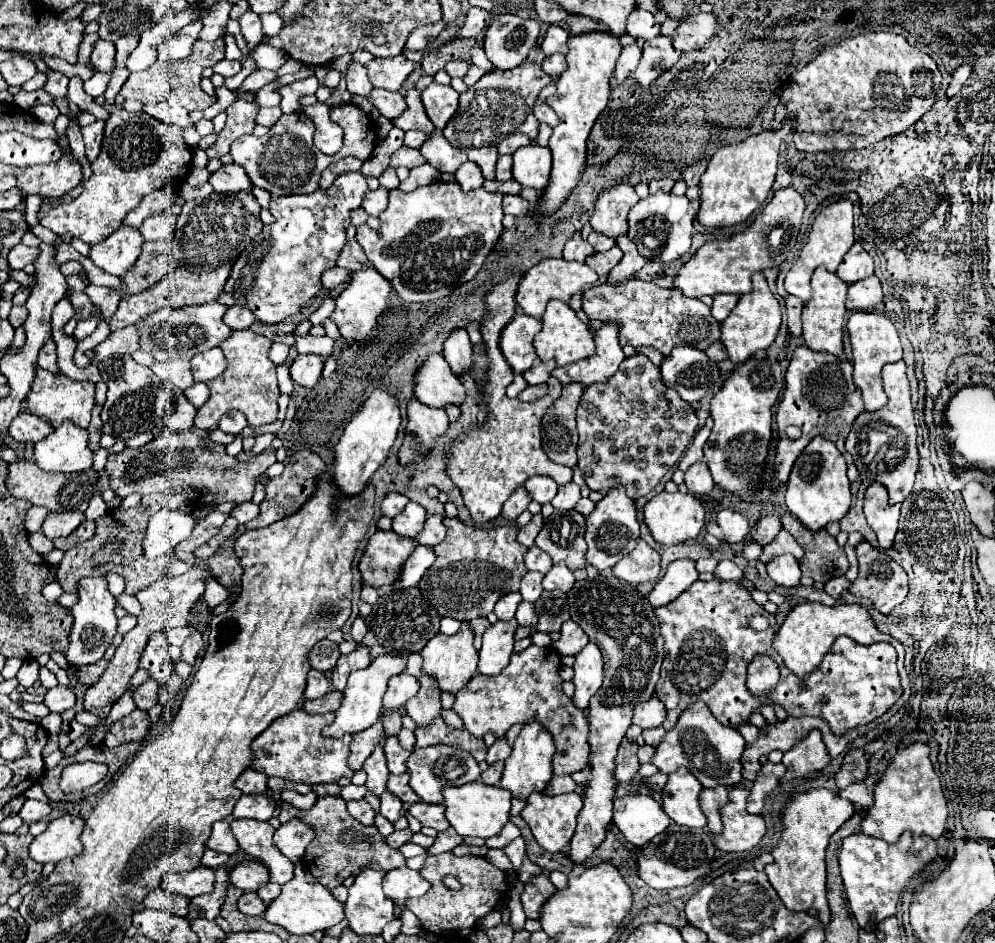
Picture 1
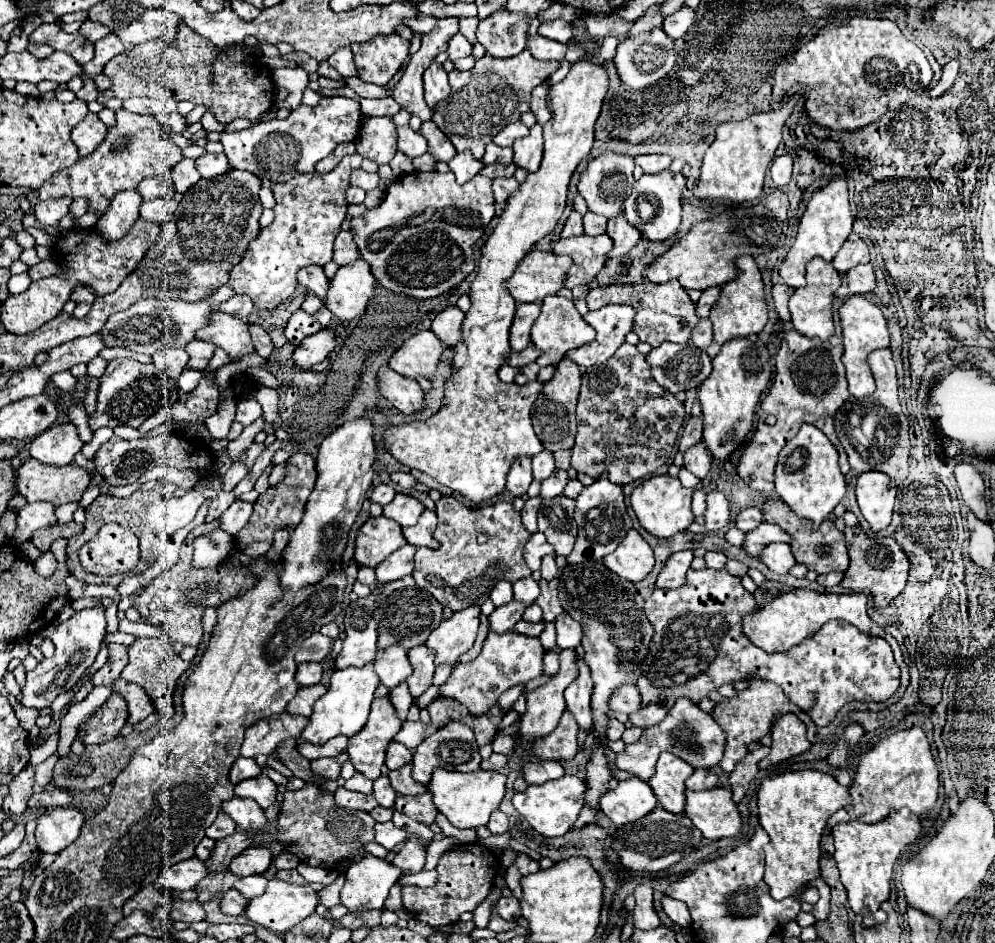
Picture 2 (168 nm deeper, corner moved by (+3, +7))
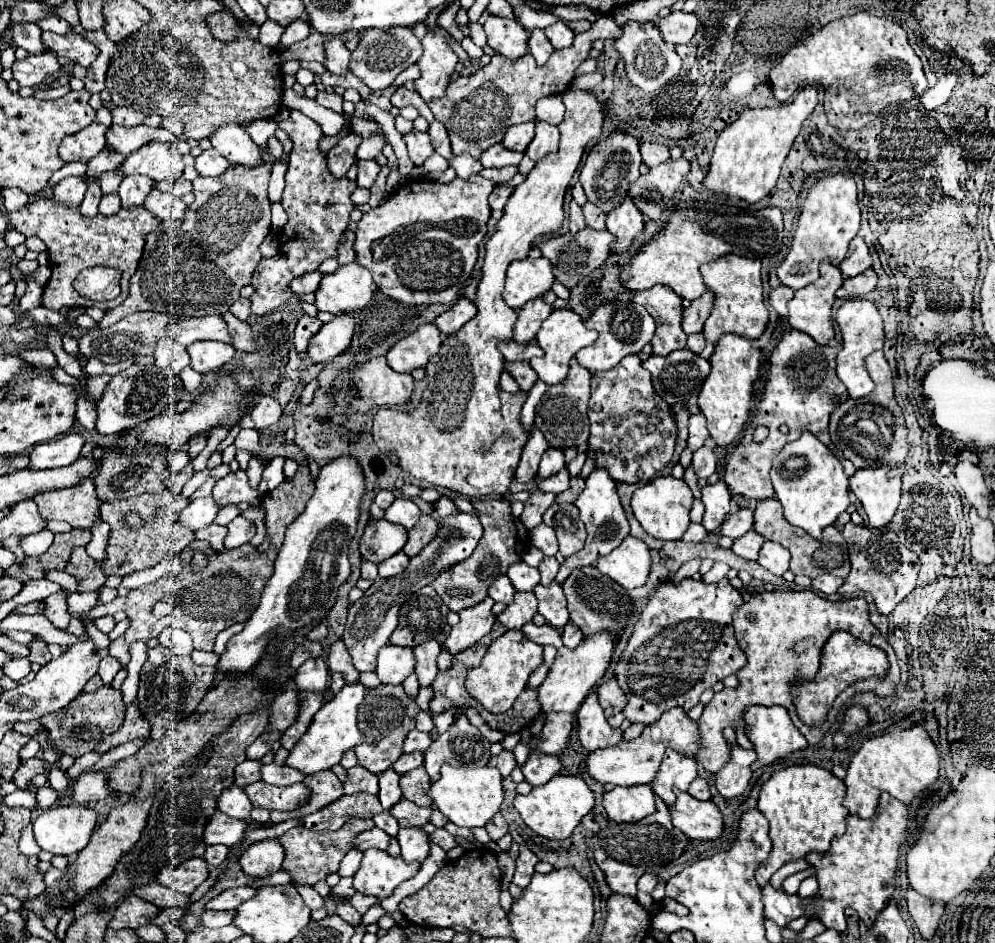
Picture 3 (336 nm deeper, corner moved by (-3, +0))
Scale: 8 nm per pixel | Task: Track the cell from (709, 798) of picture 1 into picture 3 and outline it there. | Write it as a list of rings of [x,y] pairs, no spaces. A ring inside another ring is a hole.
[[[700,777],[690,783],[688,793],[690,793],[692,797],[700,799],[700,801],[708,801],[708,799],[710,799],[710,787],[708,787],[708,783],[706,783],[704,779],[700,779]]]

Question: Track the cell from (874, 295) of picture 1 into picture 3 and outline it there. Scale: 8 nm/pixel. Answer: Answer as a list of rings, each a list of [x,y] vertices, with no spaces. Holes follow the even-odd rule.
[[[866,269],[860,277],[850,277],[844,281],[844,285],[838,289],[838,297],[850,299],[850,297],[862,297],[876,287],[876,273],[874,269]]]

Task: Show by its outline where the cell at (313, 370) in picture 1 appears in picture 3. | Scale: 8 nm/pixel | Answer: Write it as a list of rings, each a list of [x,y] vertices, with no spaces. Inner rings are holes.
[[[336,315],[332,321],[324,323],[320,331],[310,339],[308,357],[314,363],[328,363],[340,353],[344,353],[354,335],[354,319],[350,315]]]

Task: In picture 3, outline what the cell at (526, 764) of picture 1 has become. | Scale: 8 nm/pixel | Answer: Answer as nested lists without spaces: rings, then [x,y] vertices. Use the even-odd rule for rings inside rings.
[[[598,631],[590,637],[584,637],[582,643],[576,649],[568,649],[568,647],[560,647],[554,659],[554,665],[550,667],[544,683],[540,685],[538,693],[540,693],[540,705],[542,705],[542,713],[550,713],[550,711],[576,711],[582,701],[586,699],[586,695],[598,687],[598,681],[604,677],[610,659],[612,659],[612,651],[614,651],[614,633],[612,631]]]

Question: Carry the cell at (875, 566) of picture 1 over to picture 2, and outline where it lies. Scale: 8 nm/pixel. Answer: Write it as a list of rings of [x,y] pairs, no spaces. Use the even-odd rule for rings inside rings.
[[[860,526],[846,528],[844,536],[850,554],[850,568],[844,574],[842,586],[852,592],[870,592],[876,608],[886,606],[904,590],[908,580],[908,558],[904,556],[904,550],[892,538],[870,538]]]

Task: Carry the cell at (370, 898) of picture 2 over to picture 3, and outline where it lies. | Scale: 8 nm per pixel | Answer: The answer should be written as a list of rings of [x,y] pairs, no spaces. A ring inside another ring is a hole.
[[[382,849],[364,851],[360,869],[354,875],[354,889],[364,895],[386,899],[402,881],[414,877],[422,863],[406,863],[402,857],[392,857]]]

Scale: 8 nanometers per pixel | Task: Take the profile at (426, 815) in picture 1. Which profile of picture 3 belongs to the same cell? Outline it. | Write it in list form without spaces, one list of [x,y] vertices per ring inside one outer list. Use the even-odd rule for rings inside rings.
[[[400,799],[390,813],[396,817],[400,827],[424,827],[430,821],[432,807],[418,807],[408,799]]]

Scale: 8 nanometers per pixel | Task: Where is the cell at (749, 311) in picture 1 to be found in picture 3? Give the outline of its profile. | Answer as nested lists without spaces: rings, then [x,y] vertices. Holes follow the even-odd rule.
[[[720,255],[710,263],[700,267],[704,285],[714,293],[714,303],[710,315],[704,323],[704,337],[710,343],[716,343],[724,333],[736,333],[746,339],[758,339],[768,323],[768,309],[762,299],[762,281],[760,281],[760,261],[740,255]]]

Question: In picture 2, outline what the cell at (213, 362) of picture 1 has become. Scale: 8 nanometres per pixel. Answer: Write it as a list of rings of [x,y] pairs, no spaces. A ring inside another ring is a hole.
[[[194,340],[186,346],[186,352],[190,354],[190,360],[188,360],[188,368],[192,370],[204,370],[214,354],[216,346],[210,344],[210,342],[202,342],[202,340]]]

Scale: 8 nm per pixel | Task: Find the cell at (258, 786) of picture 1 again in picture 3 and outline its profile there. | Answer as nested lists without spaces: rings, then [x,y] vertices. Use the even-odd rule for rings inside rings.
[[[246,759],[240,765],[236,765],[236,769],[234,769],[234,785],[246,787],[250,783],[260,781],[260,765],[262,765],[262,761],[252,761],[252,759]]]

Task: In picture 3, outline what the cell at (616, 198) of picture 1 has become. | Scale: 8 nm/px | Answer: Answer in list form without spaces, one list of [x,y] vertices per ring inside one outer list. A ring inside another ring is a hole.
[[[614,131],[610,133],[606,139],[598,141],[596,145],[592,145],[586,163],[582,165],[580,171],[580,183],[586,191],[588,201],[596,203],[604,213],[612,211],[612,207],[616,207],[616,203],[620,203],[620,199],[624,199],[624,195],[628,193],[628,185],[636,181],[636,177],[640,177],[640,167],[642,157],[638,151],[638,139],[630,133],[622,133],[622,131]],[[616,153],[624,153],[620,155],[622,159],[616,161]]]

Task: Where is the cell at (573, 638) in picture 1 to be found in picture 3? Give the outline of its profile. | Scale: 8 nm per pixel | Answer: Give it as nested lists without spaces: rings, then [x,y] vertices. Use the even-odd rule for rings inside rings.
[[[566,623],[566,627],[562,629],[562,639],[564,639],[564,645],[568,647],[568,649],[572,649],[572,647],[578,647],[578,643],[584,639],[584,635],[582,635],[582,631],[580,631],[580,627],[576,627],[574,623]]]

